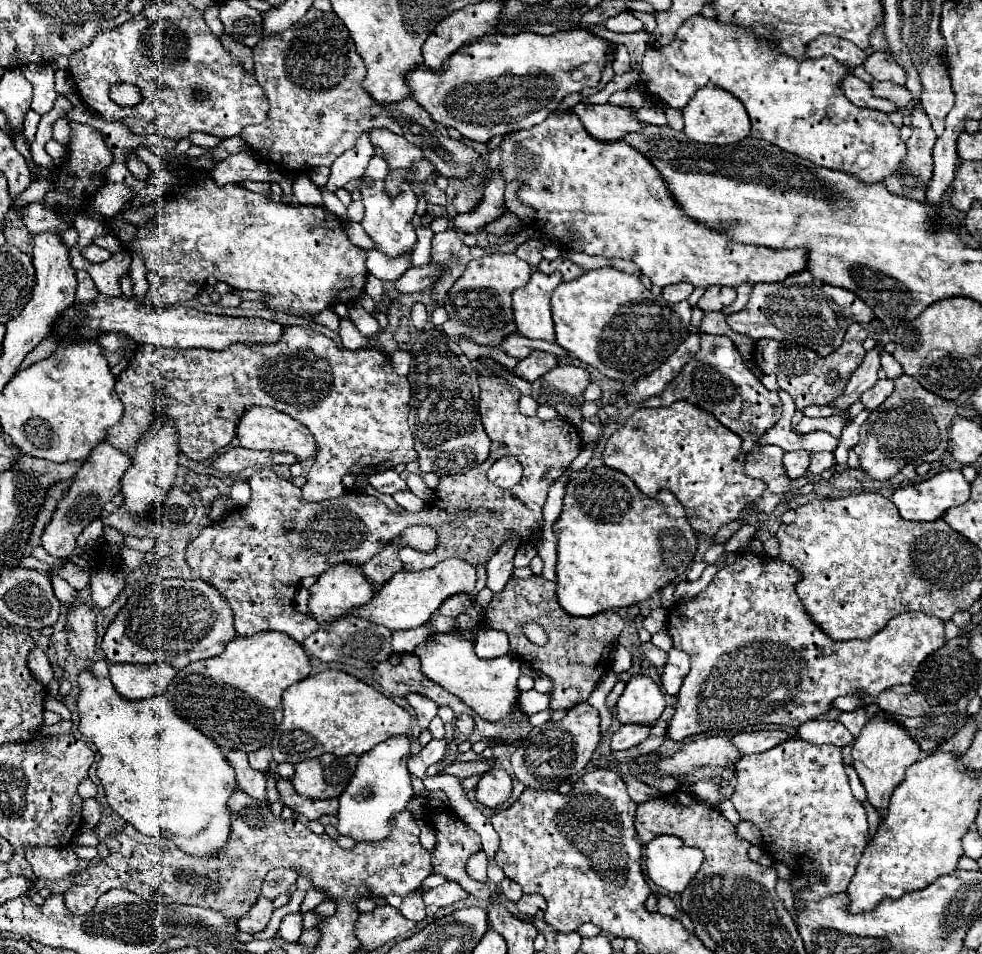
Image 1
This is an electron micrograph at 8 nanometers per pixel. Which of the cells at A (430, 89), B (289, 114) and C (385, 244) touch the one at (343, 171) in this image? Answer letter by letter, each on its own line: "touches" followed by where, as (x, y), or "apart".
A: apart
B: touches (349, 148)
C: touches (366, 166)

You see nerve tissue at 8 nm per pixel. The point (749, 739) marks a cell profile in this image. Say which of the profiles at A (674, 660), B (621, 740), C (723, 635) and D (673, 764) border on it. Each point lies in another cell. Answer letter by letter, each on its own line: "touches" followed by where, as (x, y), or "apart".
A: apart
B: apart
C: touches (741, 731)
D: touches (735, 744)

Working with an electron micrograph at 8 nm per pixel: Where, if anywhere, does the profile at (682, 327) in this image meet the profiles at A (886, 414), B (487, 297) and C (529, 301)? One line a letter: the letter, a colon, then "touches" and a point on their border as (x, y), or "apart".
A: apart
B: apart
C: touches (550, 310)

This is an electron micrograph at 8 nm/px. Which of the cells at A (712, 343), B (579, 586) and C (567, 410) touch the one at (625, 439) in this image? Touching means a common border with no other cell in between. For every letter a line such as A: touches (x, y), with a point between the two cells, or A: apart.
A: touches (707, 412)
B: touches (631, 480)
C: apart

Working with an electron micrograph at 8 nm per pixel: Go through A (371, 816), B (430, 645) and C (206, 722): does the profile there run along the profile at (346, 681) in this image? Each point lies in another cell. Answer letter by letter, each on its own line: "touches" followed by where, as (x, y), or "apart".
A: touches (382, 742)
B: apart
C: touches (282, 698)

